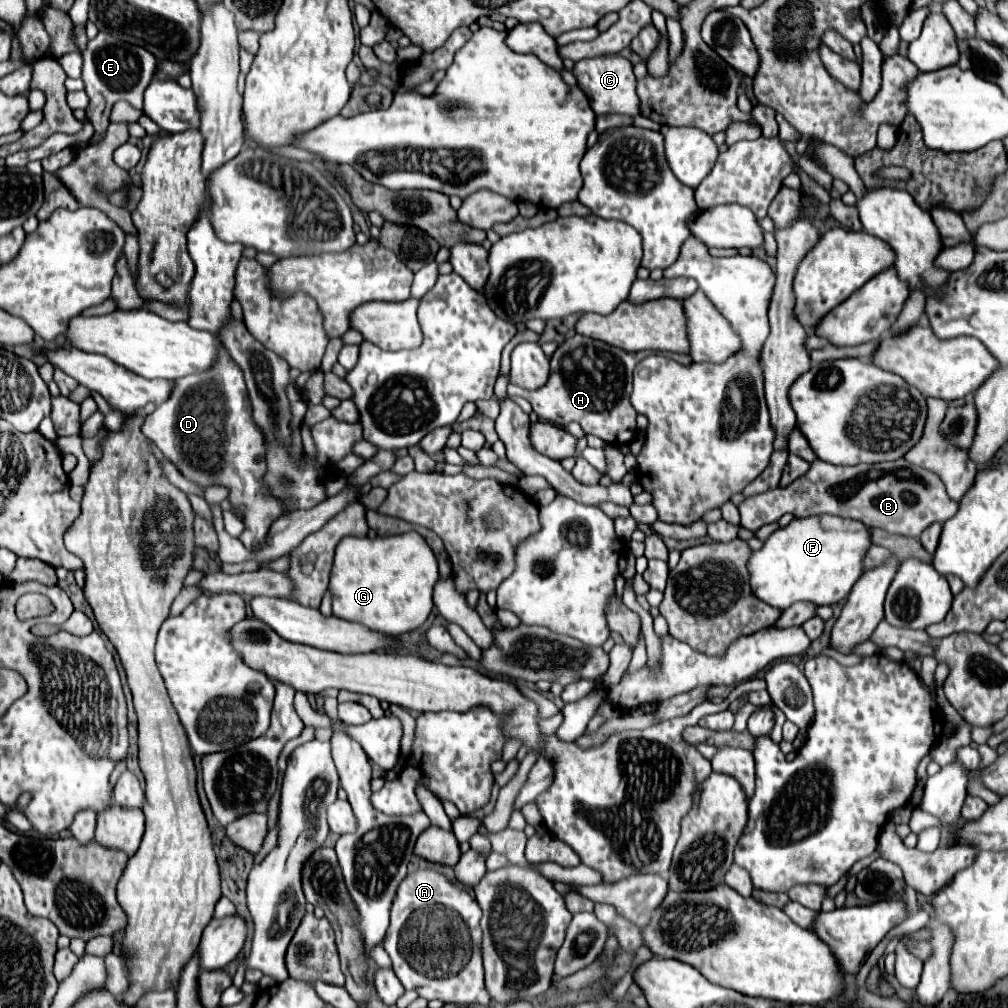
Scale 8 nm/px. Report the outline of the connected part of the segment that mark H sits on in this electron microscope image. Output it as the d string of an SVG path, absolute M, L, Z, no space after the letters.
M576 334L560 344L550 358L550 380L544 388L530 392L510 384L508 396L526 398L544 422L554 426L578 422L586 434L594 434L608 444L628 444L636 434L636 410L630 404L634 366L634 354Z

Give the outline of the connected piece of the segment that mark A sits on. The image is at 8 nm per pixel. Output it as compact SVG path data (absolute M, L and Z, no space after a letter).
M418 870L408 874L398 886L392 904L390 928L384 938L384 948L390 954L394 972L406 990L416 990L426 1000L442 1000L444 1004L490 1004L490 994L484 984L484 968L480 956L482 932L478 928L480 910L476 900L456 882L436 870Z

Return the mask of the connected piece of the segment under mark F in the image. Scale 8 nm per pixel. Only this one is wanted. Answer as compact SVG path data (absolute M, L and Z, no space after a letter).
M832 514L794 518L788 526L778 528L764 544L762 550L754 552L750 558L750 586L752 592L766 604L786 610L790 604L800 600L810 600L818 606L836 604L846 598L864 572L864 556L872 546L872 528L850 518L840 518Z

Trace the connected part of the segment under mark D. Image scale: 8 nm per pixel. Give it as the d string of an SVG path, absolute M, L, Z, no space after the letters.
M222 344L214 366L206 372L174 380L168 400L146 416L142 432L162 450L178 472L198 488L206 490L212 484L228 488L232 510L242 516L246 526L240 534L240 542L248 550L258 550L264 546L270 526L284 514L284 504L274 498L264 484L264 434L252 418L252 404L242 370Z

